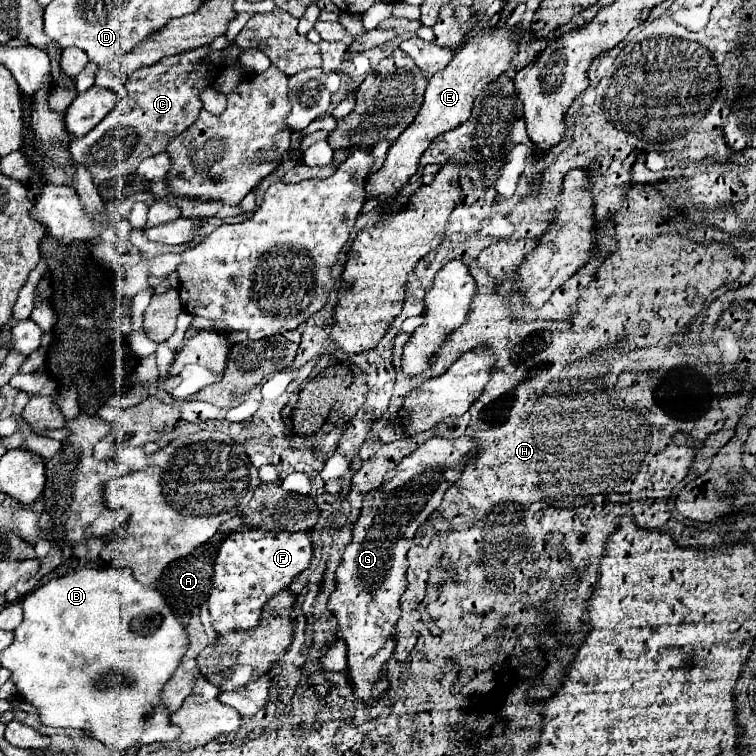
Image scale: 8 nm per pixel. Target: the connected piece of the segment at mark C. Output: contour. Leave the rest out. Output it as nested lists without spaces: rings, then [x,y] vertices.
[[[197,48],[167,56],[151,68],[133,72],[126,82],[127,96],[117,102],[99,126],[71,144],[69,152],[73,160],[91,170],[95,184],[101,184],[133,174],[141,160],[165,152],[169,140],[187,130],[203,110],[199,94],[211,86],[209,74],[219,72],[217,66],[221,66],[221,58],[221,50]]]

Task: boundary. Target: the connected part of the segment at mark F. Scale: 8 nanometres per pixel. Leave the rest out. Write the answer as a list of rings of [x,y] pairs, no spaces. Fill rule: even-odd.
[[[249,528],[231,532],[217,554],[209,590],[209,616],[217,634],[255,628],[263,606],[281,590],[289,588],[313,558],[313,542],[307,532],[271,532]]]

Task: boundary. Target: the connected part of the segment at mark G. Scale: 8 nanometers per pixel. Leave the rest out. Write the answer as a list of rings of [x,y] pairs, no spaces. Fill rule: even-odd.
[[[435,436],[435,438],[427,440],[425,444],[421,444],[415,452],[405,456],[397,468],[393,468],[391,472],[385,474],[383,486],[369,492],[363,500],[359,520],[355,522],[355,528],[353,528],[353,540],[347,544],[343,562],[335,572],[337,590],[331,594],[329,610],[335,614],[335,618],[339,622],[337,638],[343,640],[347,646],[347,668],[349,668],[347,672],[349,672],[349,680],[353,684],[353,692],[359,700],[363,700],[363,704],[367,708],[377,704],[383,698],[383,692],[389,690],[389,678],[385,676],[383,668],[395,650],[395,640],[391,636],[395,634],[395,626],[397,626],[399,614],[401,614],[399,598],[407,590],[405,572],[407,572],[409,564],[407,564],[405,556],[411,548],[413,536],[415,536],[417,528],[427,522],[427,518],[433,514],[433,510],[439,508],[445,490],[459,480],[469,456],[475,454],[475,446],[477,446],[475,440],[467,438],[467,436],[455,438],[455,440],[445,440],[445,438]]]

